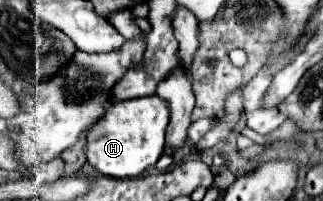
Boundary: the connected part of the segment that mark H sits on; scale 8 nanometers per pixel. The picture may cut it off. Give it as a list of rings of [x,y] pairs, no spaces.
[[[159,96],[117,100],[109,106],[107,118],[87,136],[87,162],[103,176],[135,178],[155,166],[163,154],[165,130],[169,126],[169,104]]]

